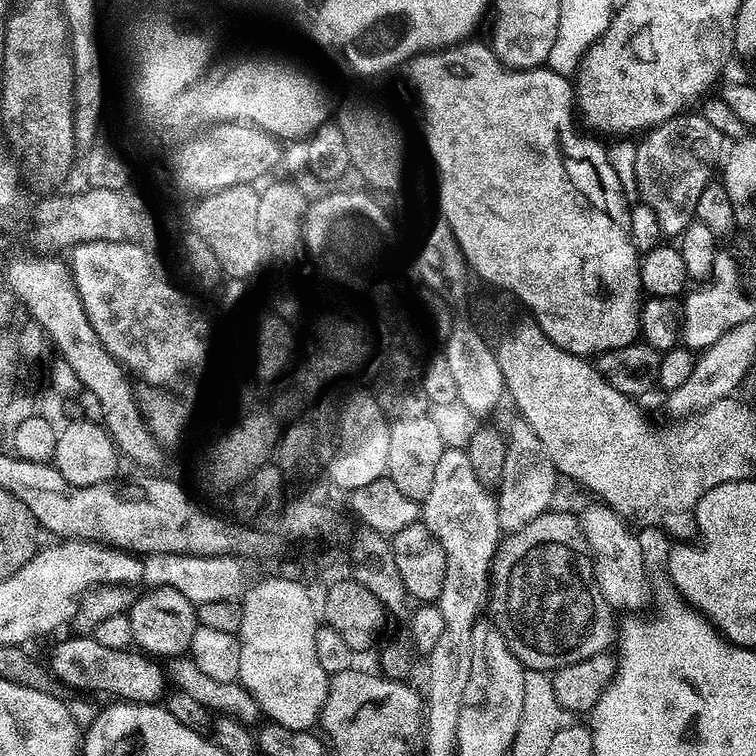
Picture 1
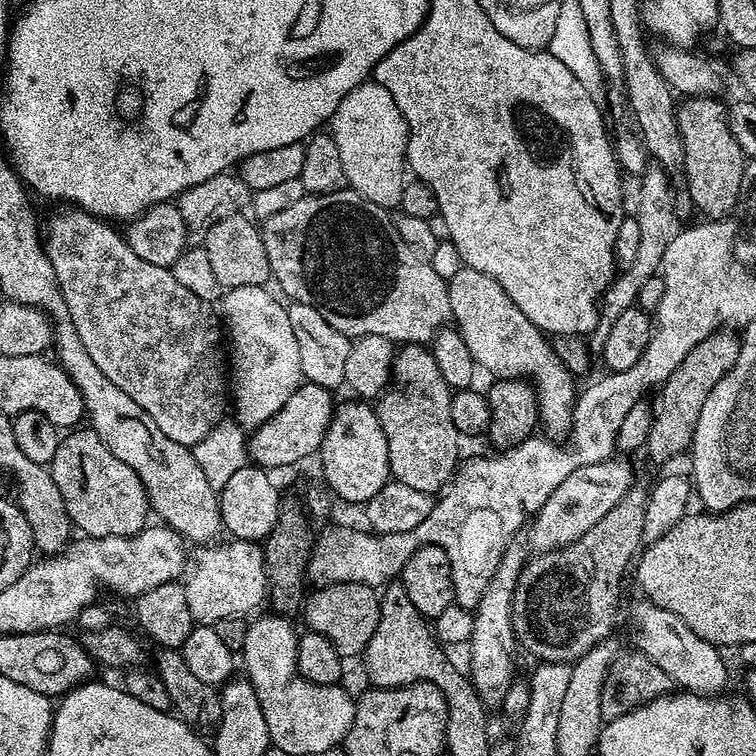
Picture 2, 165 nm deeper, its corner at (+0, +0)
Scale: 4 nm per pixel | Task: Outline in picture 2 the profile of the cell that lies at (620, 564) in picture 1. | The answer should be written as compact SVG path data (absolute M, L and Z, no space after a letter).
M639 598L632 604L632 620L636 623L636 632L640 637L637 638L635 647L654 662L659 669L664 670L673 685L679 686L688 692L696 692L699 696L714 696L725 691L724 687L728 684L728 668L724 665L721 649L715 644L706 642L702 638L698 638L698 634L694 634L694 630L690 630L690 626L686 626L686 622L682 622L682 618L678 618L678 614L674 614L670 610L666 610L662 606L653 604L647 598Z

